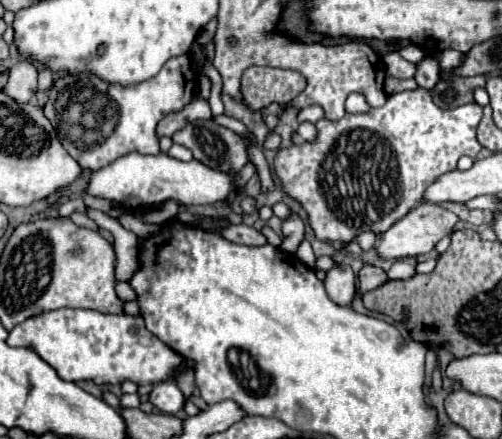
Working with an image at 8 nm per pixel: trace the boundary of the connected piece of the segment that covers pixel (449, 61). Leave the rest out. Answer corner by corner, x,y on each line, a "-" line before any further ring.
453,49
443,51
443,53
439,53
439,55
437,55
439,65
441,65
441,69
443,69
443,71
451,71
451,69
455,69
457,65
461,65
461,57
463,57
463,53
453,51

